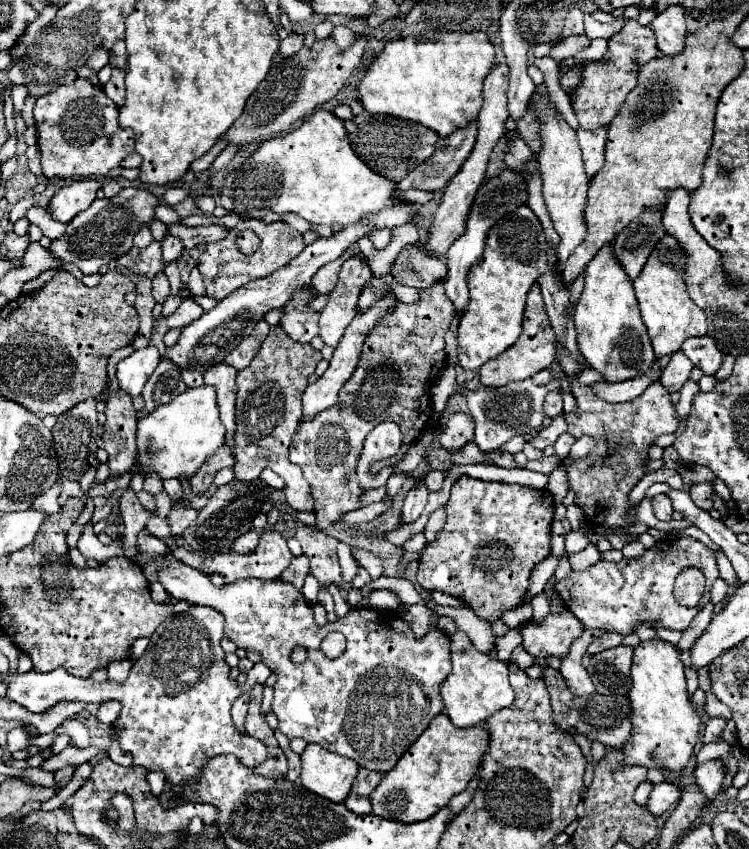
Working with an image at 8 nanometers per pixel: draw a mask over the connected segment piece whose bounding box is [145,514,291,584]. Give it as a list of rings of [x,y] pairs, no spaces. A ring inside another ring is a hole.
[[[153,514],[153,516],[147,520],[145,530],[147,530],[151,536],[159,538],[163,544],[167,544],[169,552],[171,552],[179,562],[183,562],[183,564],[187,564],[187,566],[191,566],[191,568],[195,568],[195,570],[207,574],[207,576],[219,574],[227,584],[229,584],[229,582],[237,582],[237,580],[241,580],[241,578],[261,578],[261,580],[279,578],[281,572],[283,572],[283,570],[289,566],[289,562],[291,562],[291,552],[289,552],[289,548],[287,548],[287,540],[285,540],[283,536],[279,536],[279,532],[275,532],[275,530],[263,532],[261,542],[259,542],[259,548],[257,548],[253,554],[239,556],[239,554],[235,554],[235,552],[223,552],[223,554],[215,554],[215,556],[207,556],[207,558],[201,558],[199,554],[187,550],[185,546],[179,546],[177,540],[175,540],[175,536],[173,536],[171,530],[169,530],[167,518],[161,518],[161,516],[155,516],[155,514]]]

